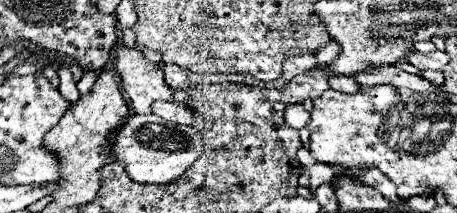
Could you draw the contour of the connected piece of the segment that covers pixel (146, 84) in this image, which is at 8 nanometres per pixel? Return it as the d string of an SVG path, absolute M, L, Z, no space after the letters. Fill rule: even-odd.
M127 46L117 48L115 68L121 76L121 86L127 92L135 114L149 114L155 100L173 100L171 90L165 84L163 70L149 62L141 50Z

